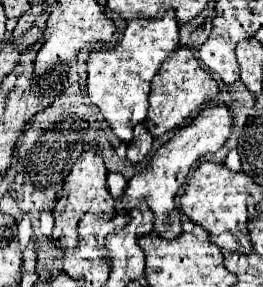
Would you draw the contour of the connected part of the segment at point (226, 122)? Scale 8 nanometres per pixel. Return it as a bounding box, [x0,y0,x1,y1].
[126,104,232,238]

